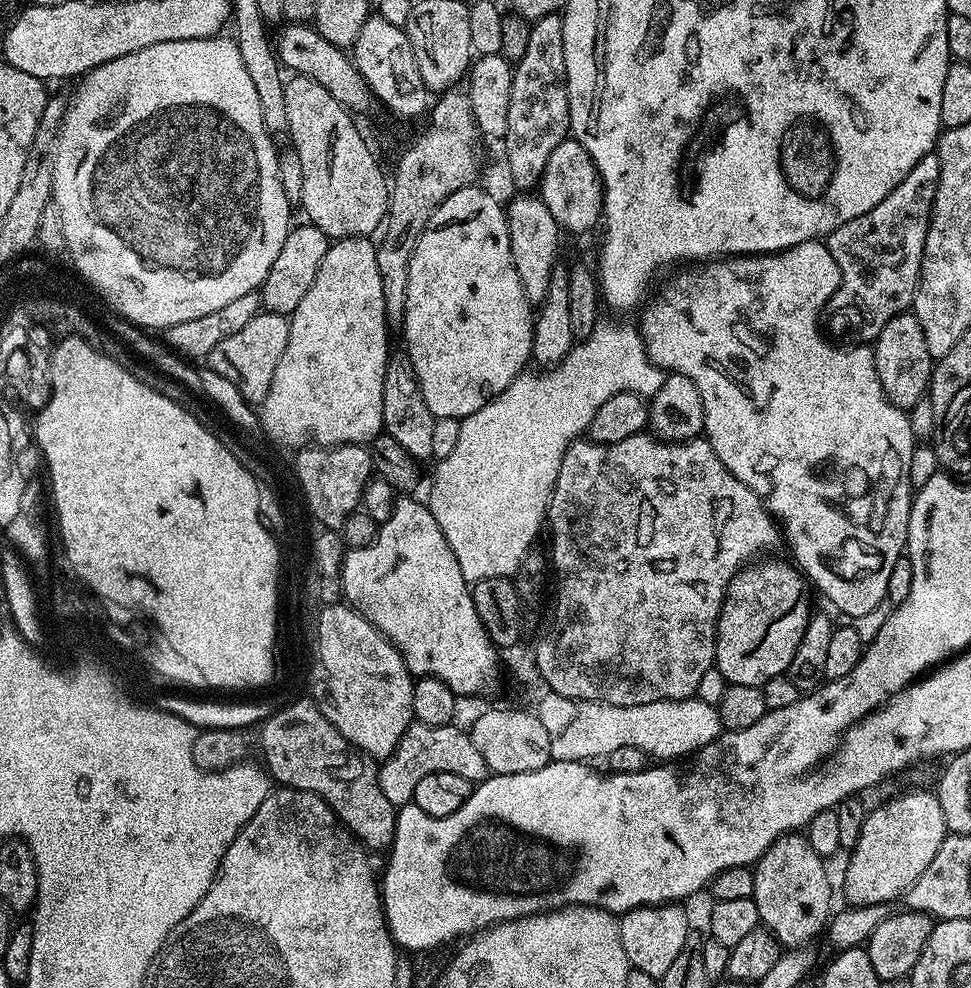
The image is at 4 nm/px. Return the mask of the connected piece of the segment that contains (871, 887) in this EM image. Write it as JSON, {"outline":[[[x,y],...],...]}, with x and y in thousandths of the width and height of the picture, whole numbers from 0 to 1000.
{"outline":[[[935,802],[932,806],[923,806],[911,812],[907,818],[898,818],[890,829],[888,844],[882,853],[882,859],[872,867],[873,880],[869,883],[869,907],[877,917],[918,916],[919,911],[926,912],[941,893],[958,877],[966,856],[970,856],[974,839],[967,805],[956,802]]]}

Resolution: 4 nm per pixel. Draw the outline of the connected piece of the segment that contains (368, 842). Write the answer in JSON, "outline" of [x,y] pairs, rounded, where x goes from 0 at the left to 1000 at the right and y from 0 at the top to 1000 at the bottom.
{"outline":[[[317,706],[306,713],[297,711],[269,732],[266,740],[271,776],[285,795],[331,806],[376,859],[403,859],[410,818],[393,804],[388,770],[363,756],[326,713]]]}

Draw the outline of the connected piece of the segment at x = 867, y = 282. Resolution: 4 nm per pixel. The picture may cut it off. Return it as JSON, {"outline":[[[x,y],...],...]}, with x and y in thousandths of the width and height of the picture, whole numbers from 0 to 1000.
{"outline":[[[958,156],[933,176],[933,180],[900,213],[887,217],[884,221],[875,221],[863,233],[851,240],[851,246],[855,257],[859,257],[859,265],[863,265],[865,274],[865,291],[859,301],[867,306],[867,310],[874,312],[884,321],[884,331],[891,345],[901,345],[902,339],[926,316],[936,315],[943,306],[943,290],[947,284],[947,270],[952,260],[954,249],[954,237],[960,220],[960,205],[966,192],[966,180],[968,179],[968,159]]]}

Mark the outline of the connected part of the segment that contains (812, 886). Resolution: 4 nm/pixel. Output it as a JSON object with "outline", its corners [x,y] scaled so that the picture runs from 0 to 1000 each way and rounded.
{"outline":[[[808,844],[802,850],[798,850],[789,860],[789,864],[785,864],[785,868],[777,876],[774,911],[781,917],[784,936],[790,939],[791,944],[808,961],[835,956],[837,954],[835,951],[843,943],[846,946],[850,942],[858,919],[857,895],[853,892],[853,883],[849,880],[849,874],[851,874],[850,867],[842,865],[838,856],[834,856],[831,845]]]}

